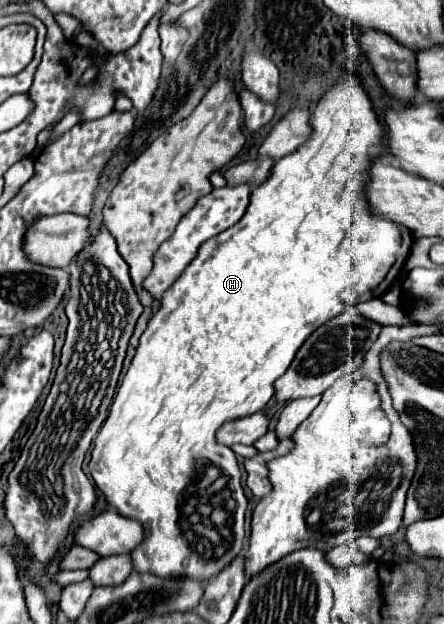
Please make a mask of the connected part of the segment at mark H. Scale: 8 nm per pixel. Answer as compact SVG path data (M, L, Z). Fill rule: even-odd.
M349 71L347 77L341 77L321 97L321 101L313 109L309 125L311 125L309 139L297 151L275 161L269 177L261 185L253 187L251 203L249 203L245 215L239 219L239 223L235 223L231 229L211 237L209 241L205 241L199 247L197 257L187 265L187 269L179 275L179 279L163 293L159 309L149 319L147 329L139 339L139 347L131 361L131 367L129 367L127 375L123 377L123 383L121 383L117 395L113 397L109 417L105 419L99 435L95 437L89 471L91 471L91 477L97 485L97 489L107 497L111 507L115 507L125 517L141 521L141 525L145 529L145 541L141 543L141 547L137 547L131 553L135 571L139 571L139 573L153 573L159 577L189 575L189 577L197 577L197 579L205 581L207 577L211 577L213 573L217 573L225 565L229 565L229 561L233 561L233 557L237 557L241 553L243 543L245 543L243 515L247 509L247 499L241 489L241 473L237 467L237 457L231 451L231 447L225 447L215 441L217 429L225 421L247 417L251 413L261 411L275 393L273 383L287 371L297 349L305 343L305 339L315 329L319 329L323 323L327 323L329 319L343 313L347 307L355 307L361 301L373 299L375 289L383 283L383 279L387 277L391 267L397 261L403 261L403 257L407 257L407 253L411 249L409 229L405 233L401 225L397 225L389 219L371 217L371 213L369 213L369 205L365 199L365 187L369 181L367 169L371 165L369 149L377 147L381 143L384 129L371 105L369 95L365 93L365 89L361 85L357 71Z

